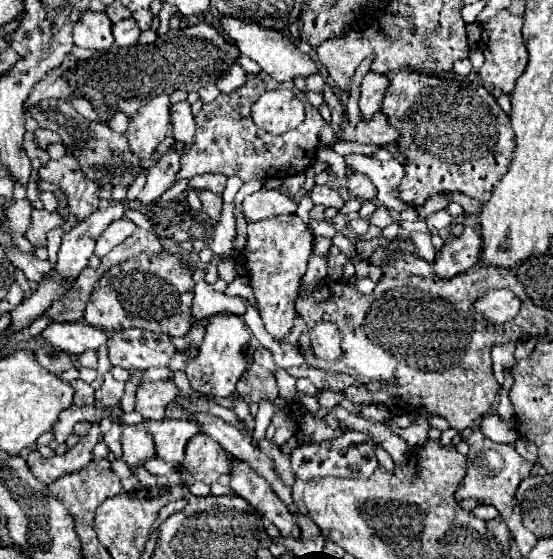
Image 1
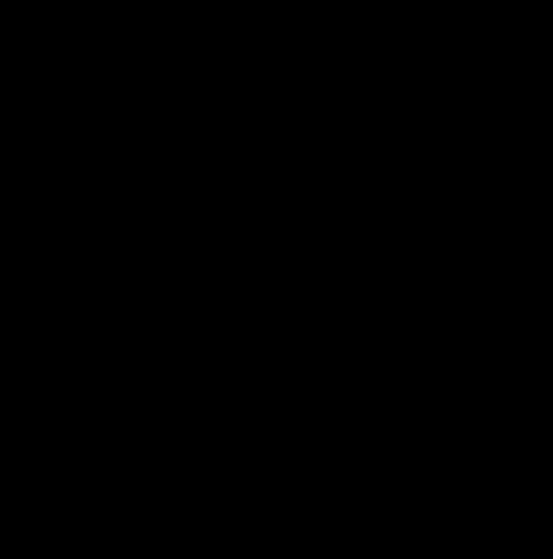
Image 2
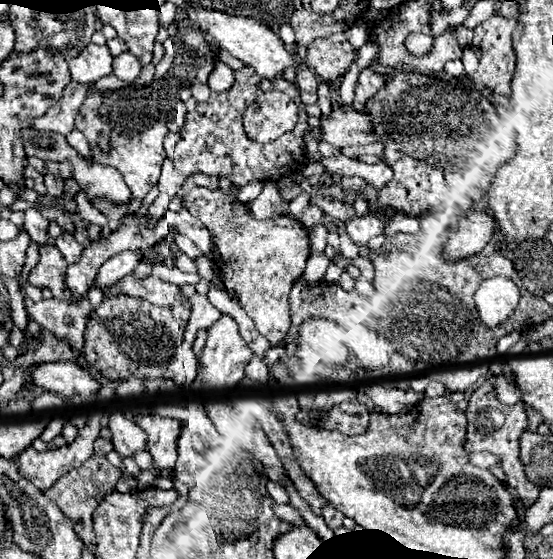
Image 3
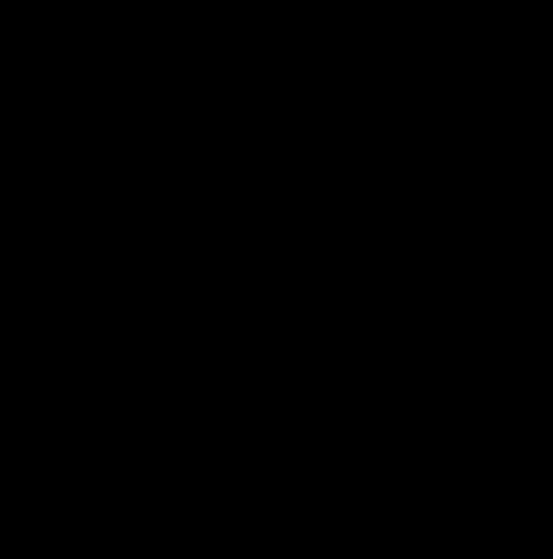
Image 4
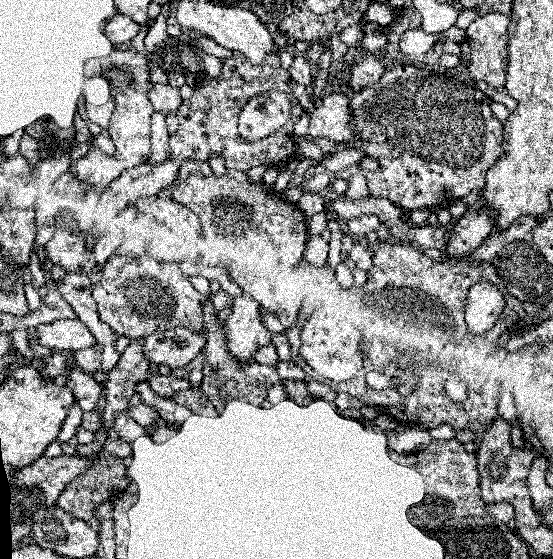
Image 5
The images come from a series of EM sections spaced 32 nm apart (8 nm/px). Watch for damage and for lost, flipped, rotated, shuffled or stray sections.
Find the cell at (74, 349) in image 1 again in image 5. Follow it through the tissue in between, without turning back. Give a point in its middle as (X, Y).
(66, 336)

